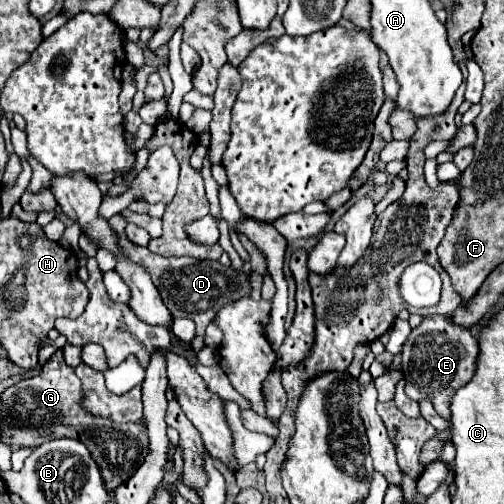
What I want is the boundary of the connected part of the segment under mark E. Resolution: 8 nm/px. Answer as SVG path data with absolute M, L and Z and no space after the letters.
M425 316L423 322L411 330L403 352L401 352L401 370L405 376L405 394L411 400L431 400L439 416L449 418L449 402L457 388L461 388L475 370L475 360L479 354L477 340L471 330L455 324L449 316Z

